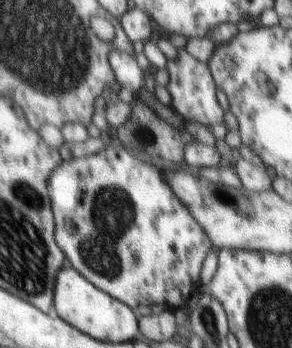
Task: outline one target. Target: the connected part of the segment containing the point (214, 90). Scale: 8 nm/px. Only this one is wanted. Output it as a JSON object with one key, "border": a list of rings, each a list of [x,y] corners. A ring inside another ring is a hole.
{"border":[[[177,49],[178,57],[168,59],[168,75],[170,81],[166,85],[168,93],[172,96],[170,107],[179,114],[183,120],[195,119],[207,126],[209,129],[225,124],[224,119],[228,119],[228,111],[224,111],[220,101],[218,101],[218,91],[220,87],[215,84],[215,79],[211,75],[210,65],[202,63],[186,51]]]}

